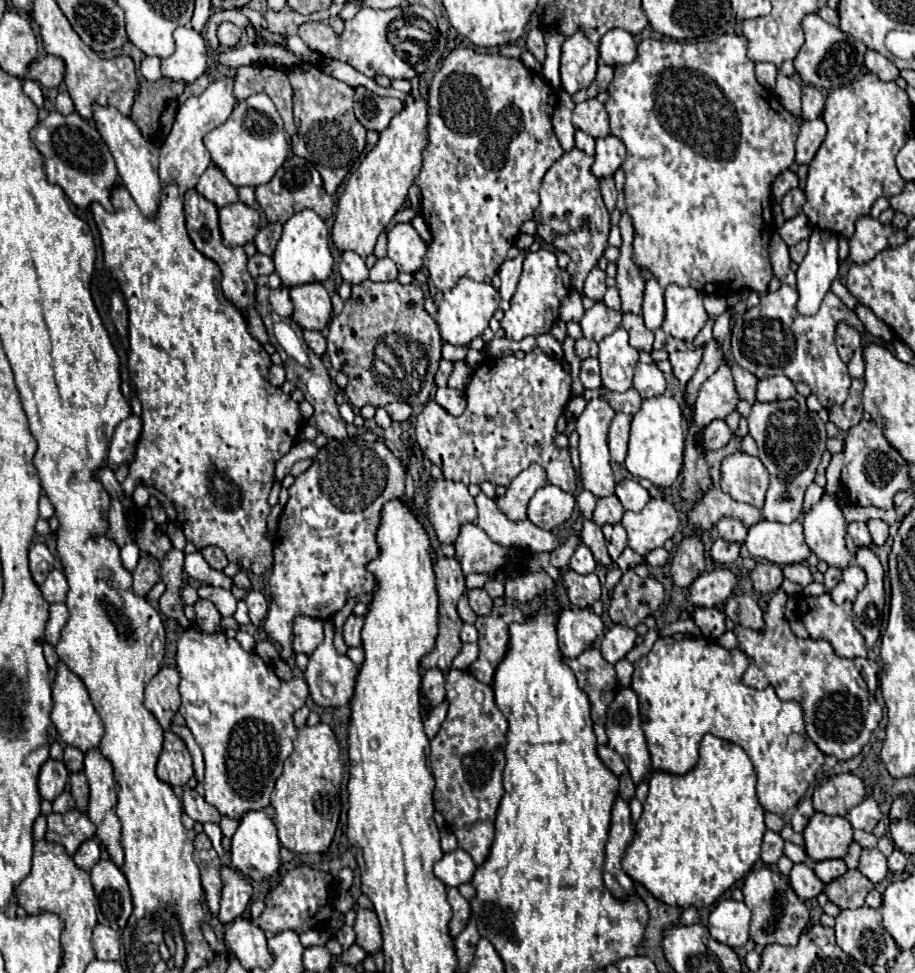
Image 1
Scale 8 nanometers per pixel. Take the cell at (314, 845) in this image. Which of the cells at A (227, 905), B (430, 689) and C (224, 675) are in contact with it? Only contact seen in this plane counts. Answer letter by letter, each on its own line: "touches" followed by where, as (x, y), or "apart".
A: apart
B: apart
C: touches (282, 767)

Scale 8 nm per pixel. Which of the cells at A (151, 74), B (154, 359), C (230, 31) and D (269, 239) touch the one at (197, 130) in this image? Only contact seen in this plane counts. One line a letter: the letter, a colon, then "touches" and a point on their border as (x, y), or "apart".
A: apart
B: touches (177, 187)
C: apart
D: apart

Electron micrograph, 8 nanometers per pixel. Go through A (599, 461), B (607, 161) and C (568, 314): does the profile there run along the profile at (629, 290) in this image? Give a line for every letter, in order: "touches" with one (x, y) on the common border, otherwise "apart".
A: apart
B: apart
C: apart

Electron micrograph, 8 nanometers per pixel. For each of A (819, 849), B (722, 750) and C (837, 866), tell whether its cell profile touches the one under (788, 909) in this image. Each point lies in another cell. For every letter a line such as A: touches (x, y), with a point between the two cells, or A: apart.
A: apart
B: touches (747, 873)
C: apart

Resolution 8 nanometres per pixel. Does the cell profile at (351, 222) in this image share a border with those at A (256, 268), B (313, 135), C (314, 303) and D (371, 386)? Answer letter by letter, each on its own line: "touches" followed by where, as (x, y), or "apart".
A: apart
B: touches (341, 186)
C: apart
D: apart

